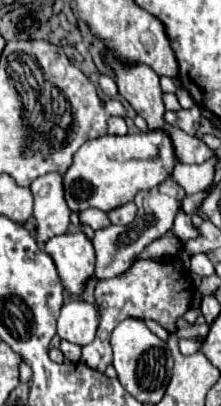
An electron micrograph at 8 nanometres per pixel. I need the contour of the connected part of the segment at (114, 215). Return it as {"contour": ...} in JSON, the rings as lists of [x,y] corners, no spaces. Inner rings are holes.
{"contour":[[[129,201],[129,203],[121,205],[121,207],[111,209],[111,211],[107,213],[107,217],[109,217],[109,221],[111,221],[113,225],[125,225],[125,223],[131,223],[131,221],[135,219],[135,211],[137,211],[135,203]]]}

